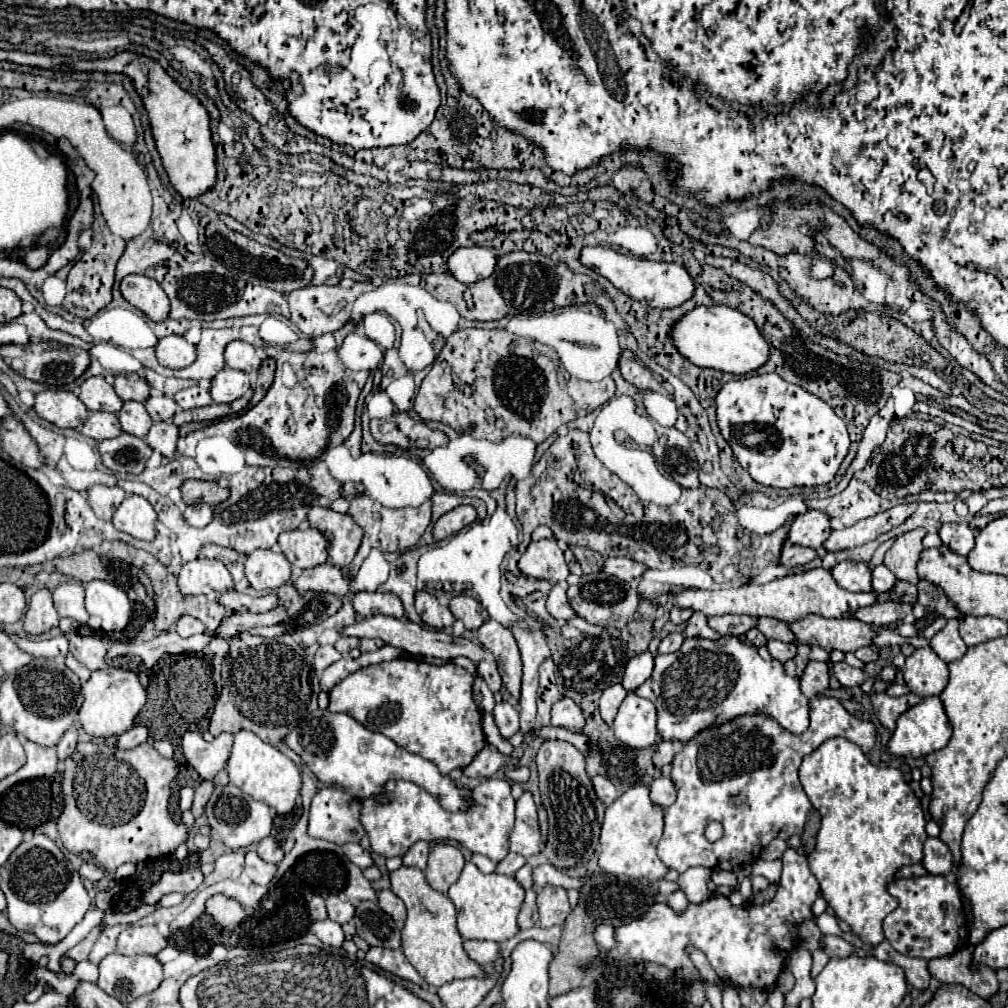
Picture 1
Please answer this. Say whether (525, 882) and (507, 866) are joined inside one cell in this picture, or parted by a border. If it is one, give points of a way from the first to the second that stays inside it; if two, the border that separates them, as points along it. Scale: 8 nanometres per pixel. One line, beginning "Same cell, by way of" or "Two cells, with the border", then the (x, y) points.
Two cells, with the border (514, 877), (514, 874), (516, 874), (516, 872), (520, 870), (522, 866), (525, 866), (529, 861)

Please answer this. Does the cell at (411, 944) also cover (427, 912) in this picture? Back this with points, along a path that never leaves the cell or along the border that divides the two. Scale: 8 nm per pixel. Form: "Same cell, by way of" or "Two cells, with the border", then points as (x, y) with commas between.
Same cell, by way of (428, 931)

